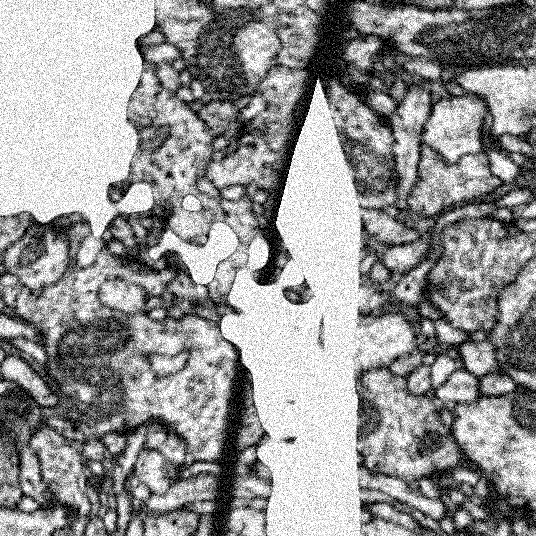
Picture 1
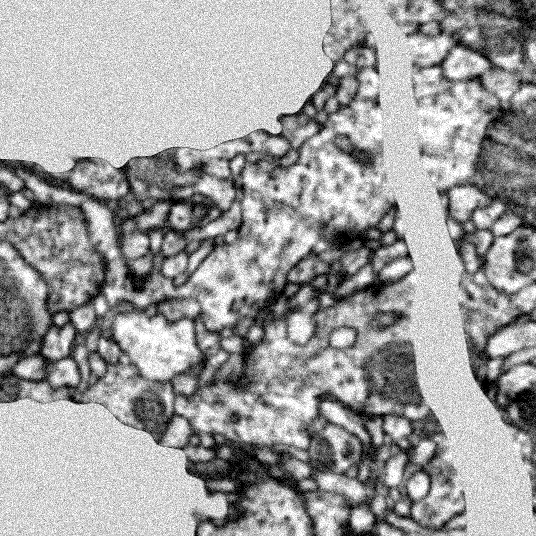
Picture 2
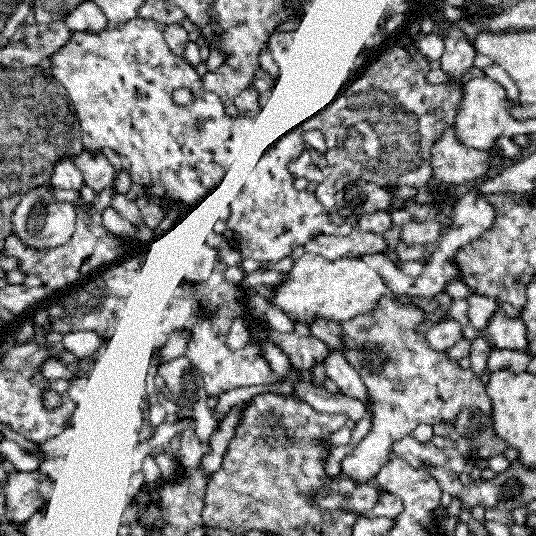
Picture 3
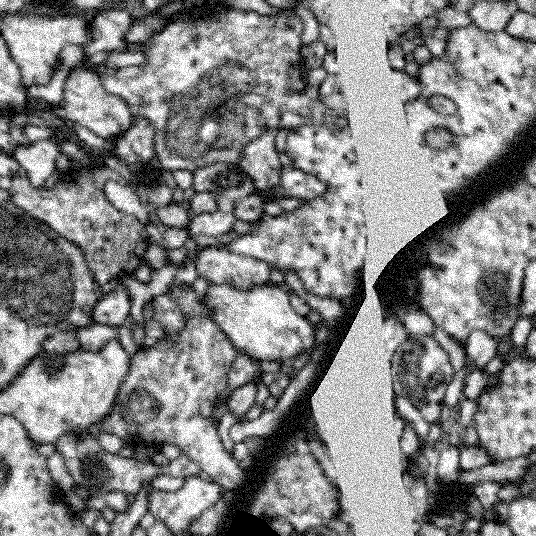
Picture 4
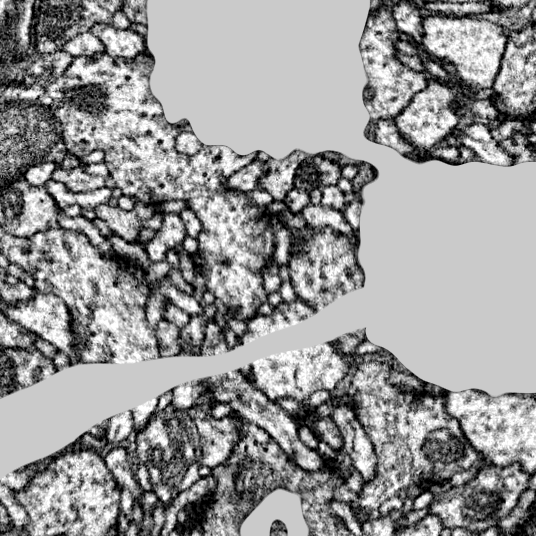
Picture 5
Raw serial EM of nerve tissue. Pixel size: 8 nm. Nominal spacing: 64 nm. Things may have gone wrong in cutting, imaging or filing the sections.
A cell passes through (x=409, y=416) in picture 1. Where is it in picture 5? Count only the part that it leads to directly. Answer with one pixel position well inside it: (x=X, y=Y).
(x=414, y=441)

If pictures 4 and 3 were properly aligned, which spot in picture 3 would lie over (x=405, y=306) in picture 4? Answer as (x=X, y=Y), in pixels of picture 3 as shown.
(x=190, y=327)

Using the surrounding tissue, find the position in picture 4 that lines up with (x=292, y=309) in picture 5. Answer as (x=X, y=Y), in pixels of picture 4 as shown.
(x=273, y=301)

